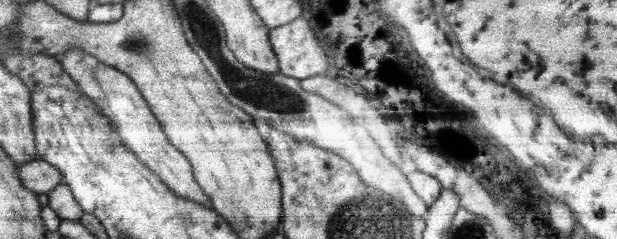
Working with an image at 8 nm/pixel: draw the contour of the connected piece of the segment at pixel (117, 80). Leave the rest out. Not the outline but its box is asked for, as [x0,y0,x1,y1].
[56,49,212,208]

